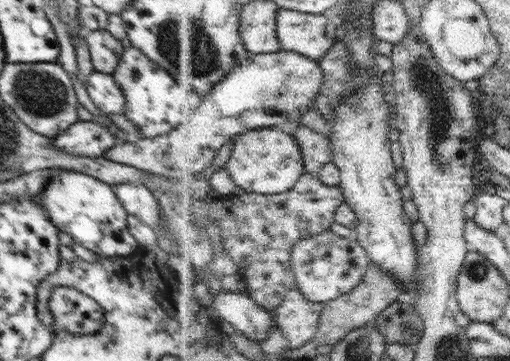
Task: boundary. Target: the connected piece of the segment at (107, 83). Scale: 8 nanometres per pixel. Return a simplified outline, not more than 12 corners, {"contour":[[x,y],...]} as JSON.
{"contour":[[94,70],[85,85],[104,114],[125,113],[125,97],[112,74]]}

